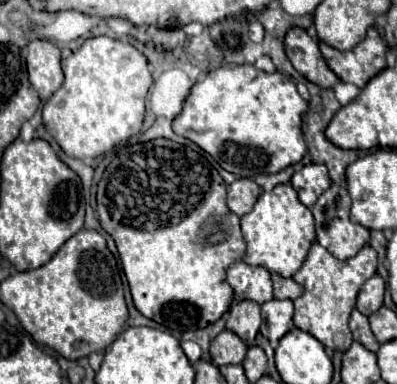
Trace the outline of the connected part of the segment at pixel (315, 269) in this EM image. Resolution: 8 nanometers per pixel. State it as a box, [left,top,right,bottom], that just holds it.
[294,241,376,351]

